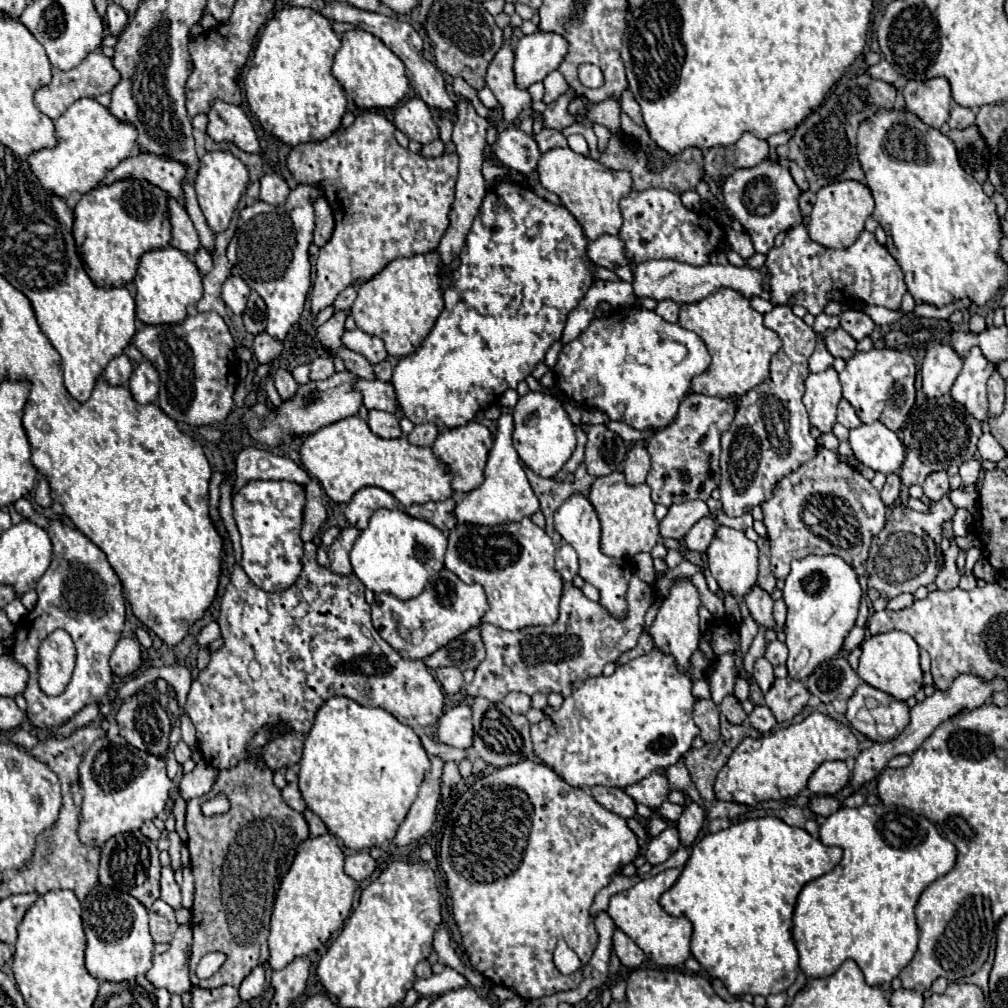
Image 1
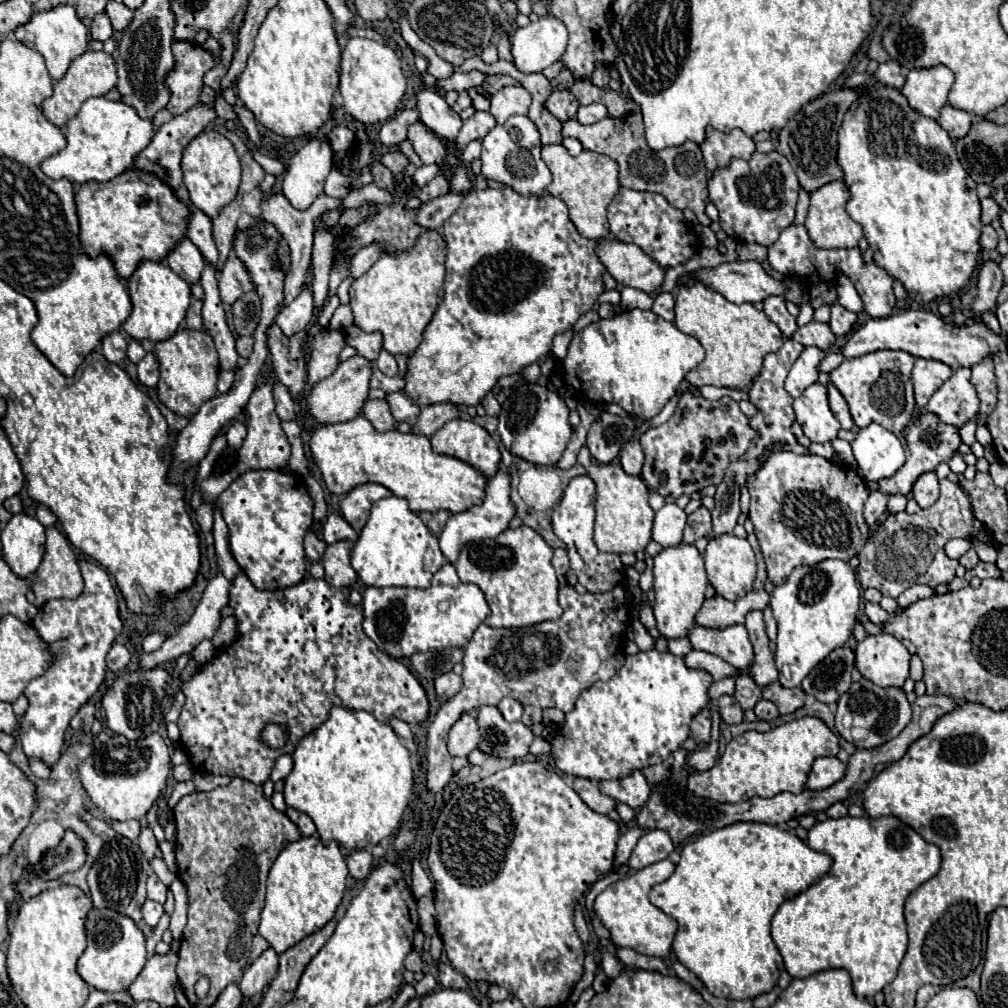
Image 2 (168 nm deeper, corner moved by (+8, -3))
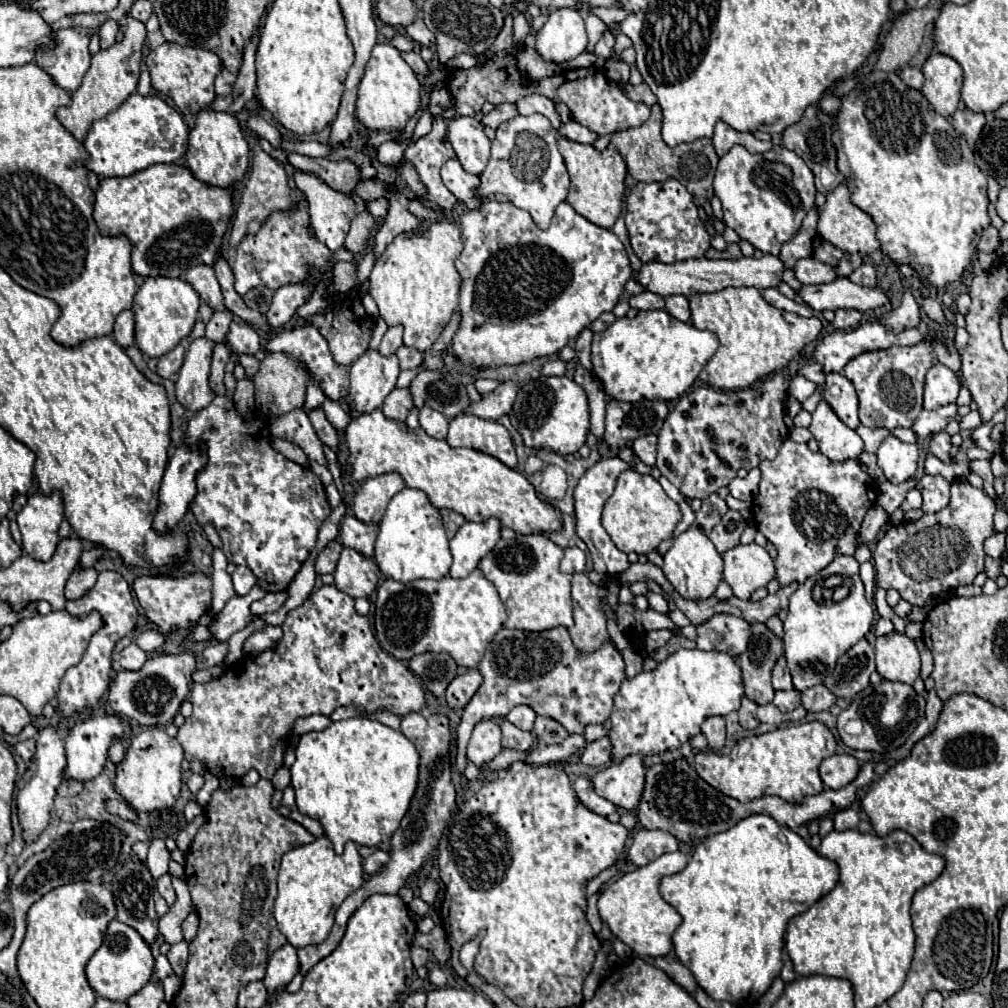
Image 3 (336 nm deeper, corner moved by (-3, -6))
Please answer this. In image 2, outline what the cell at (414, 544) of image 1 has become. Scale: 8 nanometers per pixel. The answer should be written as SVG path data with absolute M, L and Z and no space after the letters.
M396 495L376 501L370 517L354 545L352 567L360 581L370 587L428 587L432 575L444 565L444 555L438 539L422 523L422 519L408 507L408 501Z

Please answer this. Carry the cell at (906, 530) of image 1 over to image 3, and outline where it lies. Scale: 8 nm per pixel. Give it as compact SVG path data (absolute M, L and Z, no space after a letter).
M967 480L953 482L947 508L925 514L917 522L891 526L881 536L873 552L877 586L895 588L909 604L923 606L937 592L971 584L983 572L983 542L993 534L993 514L995 504L983 490L973 488Z

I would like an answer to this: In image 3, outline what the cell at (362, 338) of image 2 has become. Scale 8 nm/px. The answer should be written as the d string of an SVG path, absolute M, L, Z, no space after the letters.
M393 326L385 332L383 340L381 340L381 346L379 346L379 354L383 356L389 356L389 354L395 354L395 350L403 344L403 328L401 326Z

